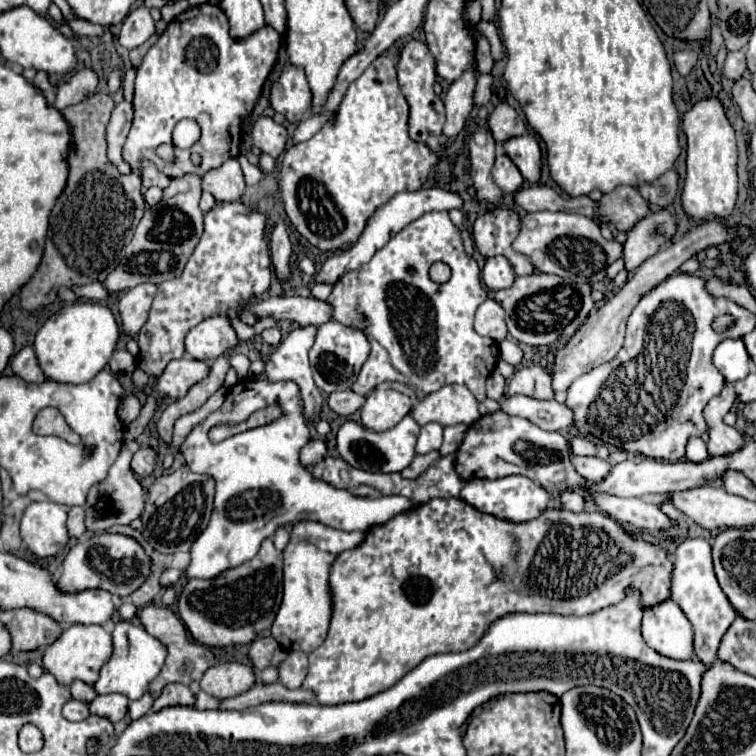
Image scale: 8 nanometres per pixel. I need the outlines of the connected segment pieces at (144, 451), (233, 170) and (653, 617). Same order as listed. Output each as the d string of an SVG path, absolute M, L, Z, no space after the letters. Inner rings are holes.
M140 448L134 456L132 456L132 470L144 478L144 476L150 476L154 472L154 466L156 466L156 452L154 448Z
M236 158L226 160L220 168L212 168L202 176L202 190L210 192L218 202L234 202L244 194L244 176Z
M664 600L646 608L642 620L642 636L658 654L672 660L698 660L694 652L692 624L672 600Z

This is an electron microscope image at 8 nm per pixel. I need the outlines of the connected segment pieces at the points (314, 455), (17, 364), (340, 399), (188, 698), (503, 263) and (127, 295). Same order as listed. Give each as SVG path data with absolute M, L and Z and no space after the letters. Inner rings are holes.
M310 440L302 450L300 450L300 464L304 468L314 466L318 460L322 460L328 452L328 446L324 440Z
M32 346L22 348L10 362L10 368L14 374L18 374L20 378L24 378L26 382L44 382L46 376L42 372L42 368L38 366L36 360L36 352Z
M344 390L344 392L332 392L332 396L328 396L328 406L340 414L340 416L352 416L356 410L362 408L364 404L364 396L354 394L352 390Z
M168 684L160 698L154 700L154 712L158 712L160 708L168 708L168 706L192 706L194 704L194 692L184 686L184 684Z
M504 256L488 258L482 268L482 282L494 292L502 288L510 288L514 282L514 270Z
M138 284L130 290L124 292L124 296L120 298L120 318L124 324L124 330L130 336L136 336L140 332L140 328L144 326L144 322L148 320L148 312L152 306L152 298L156 294L156 286L154 284Z

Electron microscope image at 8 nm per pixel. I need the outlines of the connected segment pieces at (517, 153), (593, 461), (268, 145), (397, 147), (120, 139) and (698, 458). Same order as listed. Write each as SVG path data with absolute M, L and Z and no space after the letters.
M532 134L514 136L512 140L506 140L502 144L504 152L510 156L510 160L518 166L522 176L528 182L540 180L540 168L542 168L542 154L536 138Z
M572 456L572 464L580 476L592 482L604 480L604 476L608 476L608 472L612 470L612 466L606 460L596 456Z
M260 116L252 126L252 142L272 158L278 158L286 148L288 132L282 124L276 124L272 118Z
M378 56L364 74L348 86L336 116L308 142L294 144L284 152L278 172L284 208L290 222L312 246L322 252L332 252L354 244L378 206L386 204L398 192L420 190L428 182L436 156L424 144L410 140L406 122L408 102L396 84L396 68L388 56Z
M122 102L114 108L110 122L108 122L108 132L106 132L106 142L108 142L108 160L122 172L126 174L128 162L122 158L122 146L126 142L126 136L130 132L134 120L134 110L130 102Z
M694 436L688 440L686 444L686 458L690 462L704 462L708 458L708 448L706 448L706 440L702 440L700 436Z

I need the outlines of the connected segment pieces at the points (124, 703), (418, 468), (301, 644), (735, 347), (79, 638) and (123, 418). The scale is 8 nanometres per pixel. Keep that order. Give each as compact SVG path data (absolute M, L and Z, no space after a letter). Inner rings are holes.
M106 694L106 696L96 696L96 700L92 700L88 704L90 714L94 716L104 716L108 718L112 724L120 722L126 712L128 712L128 698L120 696L120 694Z
M436 450L436 452L428 452L428 454L424 454L424 456L416 456L416 458L412 460L412 464L410 464L406 470L402 470L400 474L402 474L404 478L416 478L416 476L420 476L424 470L428 470L438 458L440 458L440 452L438 452L438 450Z
M314 520L296 522L290 532L290 542L284 548L284 580L282 580L282 604L270 628L272 636L284 650L314 652L328 632L332 616L332 600L328 588L328 570L336 556L344 550L356 548L364 540L364 532L334 530Z
M724 340L716 346L712 364L726 382L738 382L750 372L750 356L742 340Z
M72 624L62 630L62 634L48 644L44 650L44 670L54 674L54 678L68 686L72 680L82 680L86 684L94 684L98 680L98 672L102 664L112 656L112 636L102 626L84 626Z
M126 396L122 402L120 402L120 408L118 408L118 418L122 424L130 424L132 420L138 418L140 414L140 400L136 396Z

